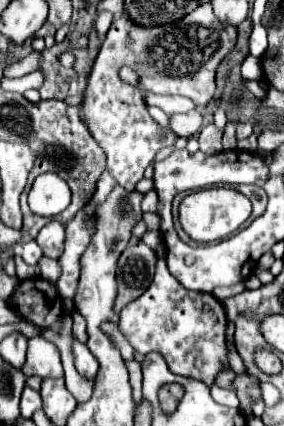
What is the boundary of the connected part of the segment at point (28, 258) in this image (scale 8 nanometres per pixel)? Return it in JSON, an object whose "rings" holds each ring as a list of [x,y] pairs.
{"rings":[[[28,240],[24,246],[22,246],[22,258],[26,264],[36,264],[38,258],[42,256],[42,250],[38,248],[38,244],[34,240]]]}

